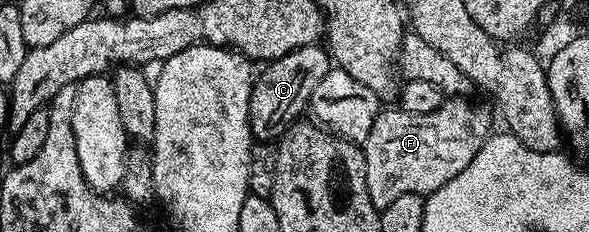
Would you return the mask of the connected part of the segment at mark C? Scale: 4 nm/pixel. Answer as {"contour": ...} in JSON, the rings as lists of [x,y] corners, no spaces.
{"contour":[[[319,43],[302,46],[282,58],[271,61],[264,73],[255,77],[250,96],[248,121],[253,137],[260,142],[276,142],[287,128],[305,115],[314,86],[330,71],[330,53]]]}

